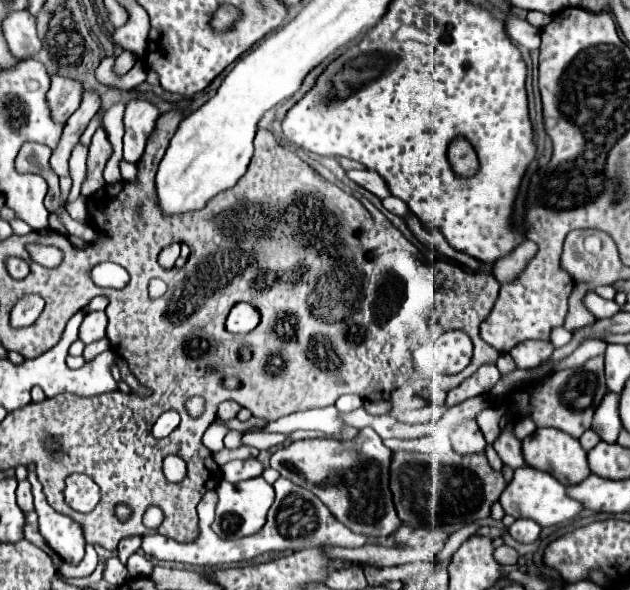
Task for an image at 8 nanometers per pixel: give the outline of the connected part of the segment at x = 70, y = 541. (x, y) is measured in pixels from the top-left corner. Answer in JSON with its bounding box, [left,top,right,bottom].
[28,464,84,564]

